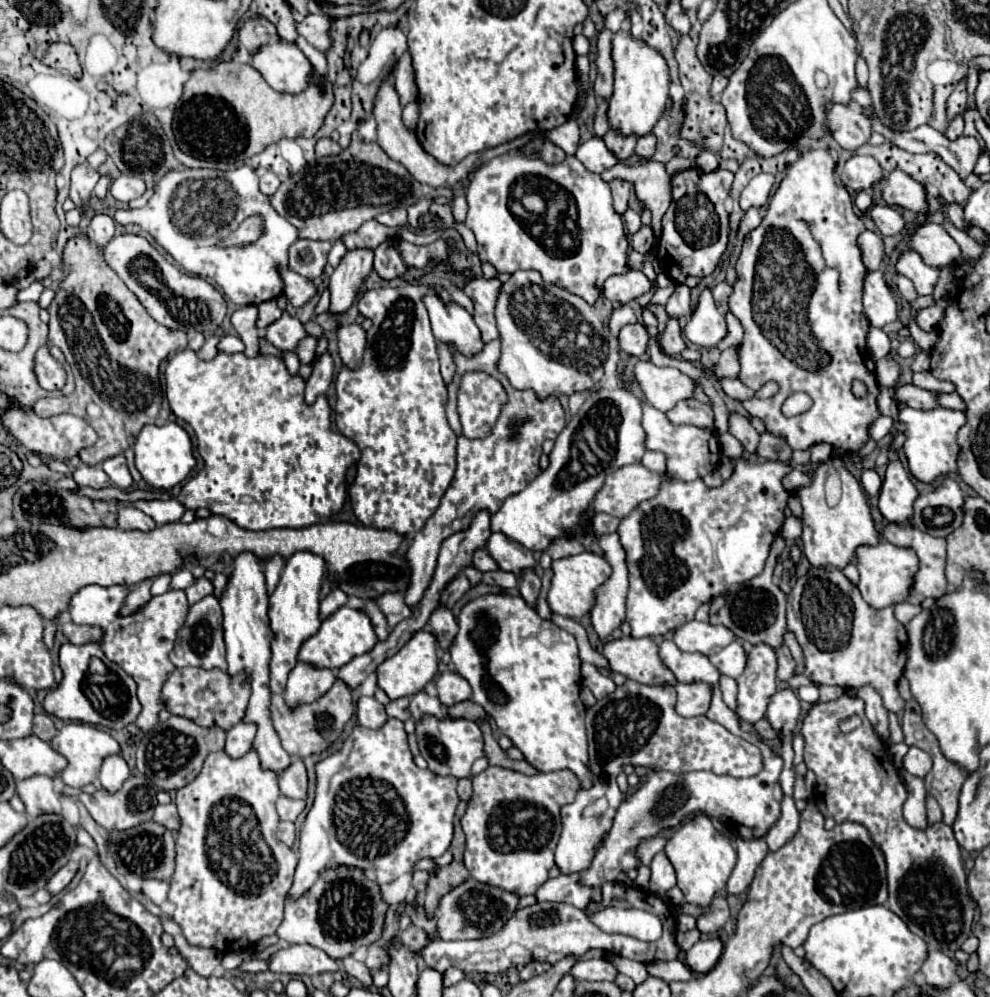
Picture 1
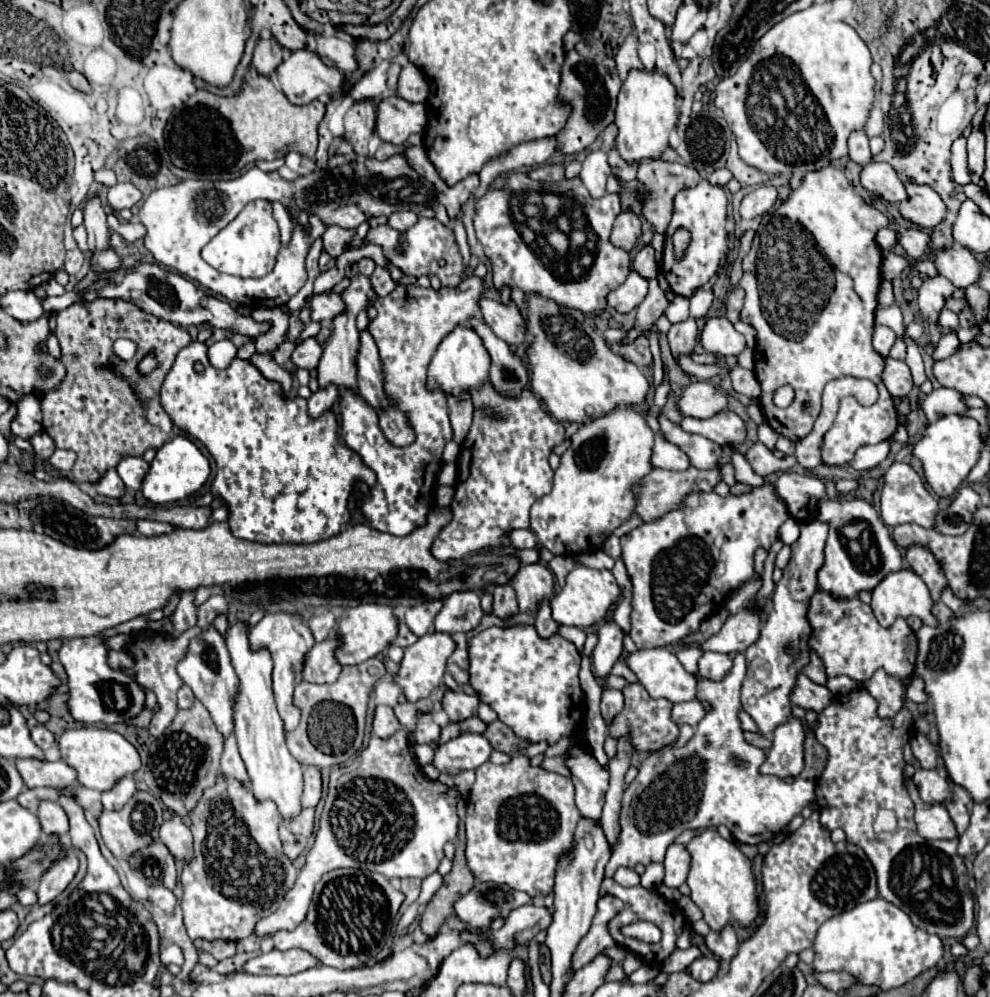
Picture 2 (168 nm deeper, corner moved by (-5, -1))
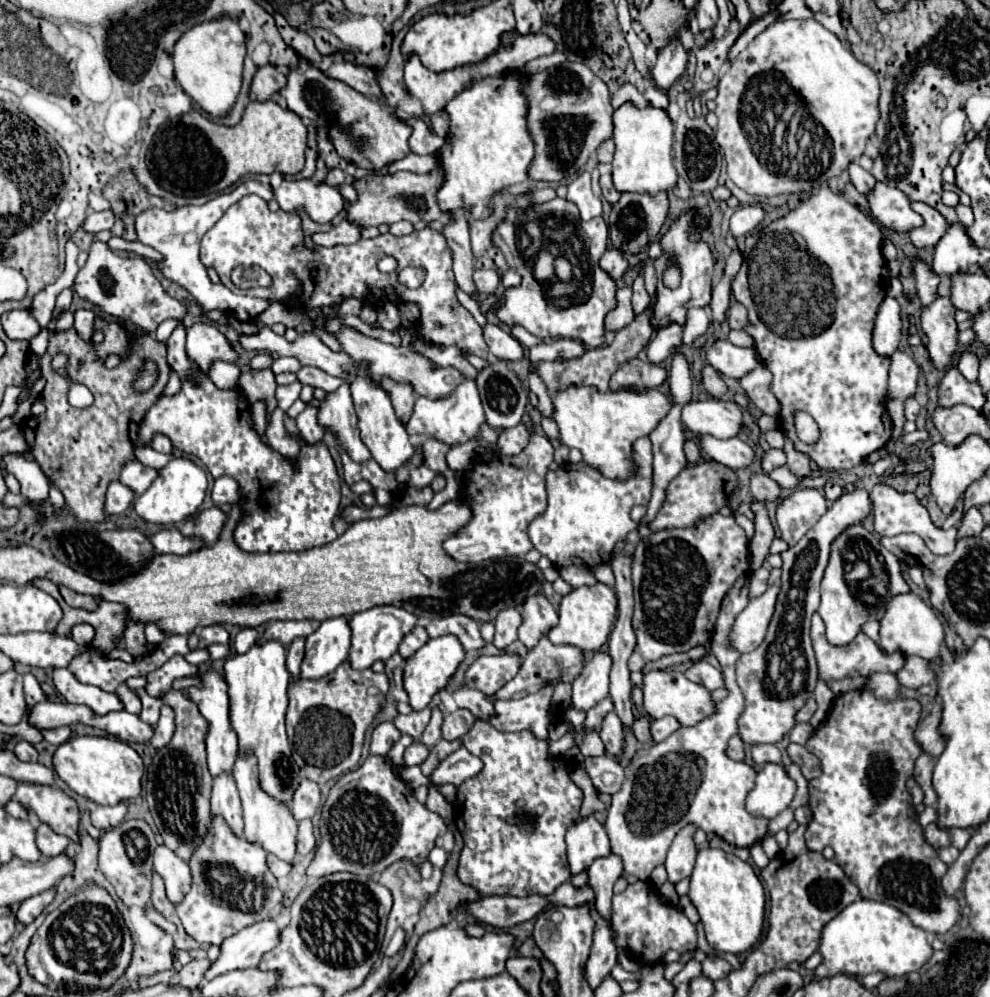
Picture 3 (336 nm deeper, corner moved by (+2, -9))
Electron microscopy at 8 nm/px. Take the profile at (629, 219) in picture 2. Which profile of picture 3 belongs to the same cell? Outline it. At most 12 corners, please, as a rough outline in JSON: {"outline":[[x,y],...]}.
{"outline":[[610,248],[600,258],[600,266],[620,278],[628,268],[622,250]]}

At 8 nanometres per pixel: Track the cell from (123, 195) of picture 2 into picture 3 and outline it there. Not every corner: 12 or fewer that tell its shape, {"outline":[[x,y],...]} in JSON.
{"outline":[[112,210],[90,212],[86,232],[102,232],[114,226]]}

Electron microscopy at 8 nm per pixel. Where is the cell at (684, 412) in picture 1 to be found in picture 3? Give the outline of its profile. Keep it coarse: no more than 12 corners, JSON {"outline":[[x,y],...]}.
{"outline":[[694,436],[706,456],[732,470],[748,466],[752,446],[738,436]]}

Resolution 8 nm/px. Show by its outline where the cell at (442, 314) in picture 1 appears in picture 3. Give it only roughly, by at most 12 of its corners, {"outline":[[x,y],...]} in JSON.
{"outline":[[476,380],[444,398],[418,396],[408,434],[446,444],[476,436],[484,410]]}

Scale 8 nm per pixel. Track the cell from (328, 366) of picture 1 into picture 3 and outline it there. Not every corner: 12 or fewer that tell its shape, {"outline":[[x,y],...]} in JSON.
{"outline":[[306,406],[296,424],[300,436],[314,444],[322,440],[324,426],[316,408]]}

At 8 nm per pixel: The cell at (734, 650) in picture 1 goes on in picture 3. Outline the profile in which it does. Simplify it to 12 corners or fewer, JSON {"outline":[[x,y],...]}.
{"outline":[[708,660],[694,662],[684,676],[710,692],[722,688],[722,672]]}

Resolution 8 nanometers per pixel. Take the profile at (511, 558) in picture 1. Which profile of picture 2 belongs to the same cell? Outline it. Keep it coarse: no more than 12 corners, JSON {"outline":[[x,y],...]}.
{"outline":[[543,564],[521,566],[511,586],[519,610],[535,614],[555,592]]}

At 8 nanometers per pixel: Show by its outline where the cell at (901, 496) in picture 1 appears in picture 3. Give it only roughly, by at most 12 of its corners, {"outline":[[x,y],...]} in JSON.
{"outline":[[870,490],[880,536],[914,532],[934,554],[950,554],[956,528],[938,528],[912,492]]}

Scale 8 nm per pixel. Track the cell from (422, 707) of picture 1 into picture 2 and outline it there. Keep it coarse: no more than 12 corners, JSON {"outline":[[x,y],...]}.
{"outline":[[423,714],[415,728],[417,744],[439,740],[441,728],[431,714]]}

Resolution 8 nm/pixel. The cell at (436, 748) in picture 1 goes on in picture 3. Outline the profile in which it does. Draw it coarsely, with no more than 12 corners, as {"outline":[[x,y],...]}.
{"outline":[[464,746],[432,772],[436,784],[460,786],[482,770],[482,760]]}

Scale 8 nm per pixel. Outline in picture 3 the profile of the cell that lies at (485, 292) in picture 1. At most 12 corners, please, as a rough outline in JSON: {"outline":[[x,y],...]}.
{"outline":[[496,324],[484,326],[484,340],[496,358],[522,360],[522,344]]}

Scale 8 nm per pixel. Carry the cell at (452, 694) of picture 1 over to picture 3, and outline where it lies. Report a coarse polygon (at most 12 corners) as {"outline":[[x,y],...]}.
{"outline":[[458,708],[444,716],[442,736],[462,738],[474,722],[470,710]]}

